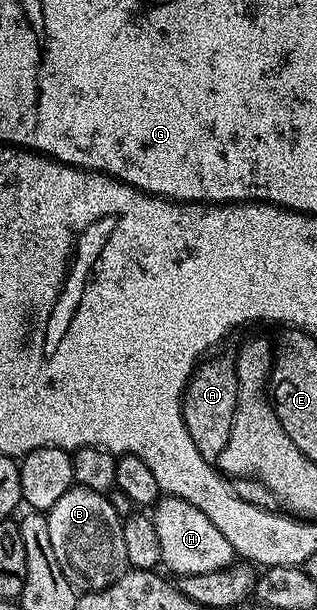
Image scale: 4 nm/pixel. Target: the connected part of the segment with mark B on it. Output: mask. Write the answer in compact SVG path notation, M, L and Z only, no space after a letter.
M74 484L67 492L63 492L63 496L59 496L59 500L55 500L55 504L47 512L47 517L51 548L55 548L55 560L59 560L59 568L63 568L63 576L67 576L67 580L78 591L101 590L111 585L126 571L128 558L121 539L122 519L111 508L105 494Z

